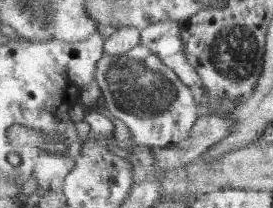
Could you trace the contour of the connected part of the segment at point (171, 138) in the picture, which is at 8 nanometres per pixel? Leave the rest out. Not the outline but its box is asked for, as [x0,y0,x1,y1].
[96,43,200,148]

